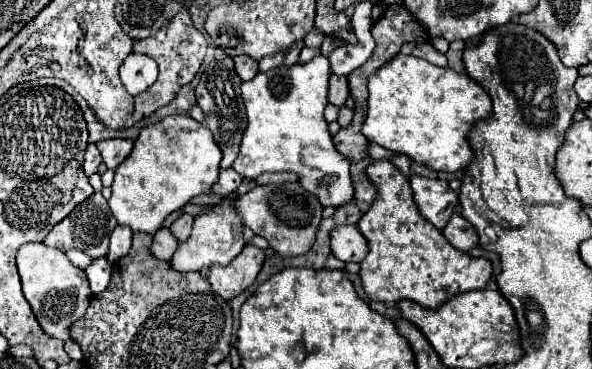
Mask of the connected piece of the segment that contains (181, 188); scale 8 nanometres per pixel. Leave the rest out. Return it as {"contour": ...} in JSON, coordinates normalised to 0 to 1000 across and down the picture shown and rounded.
{"contour":[[[316,306],[285,312],[265,333],[255,333],[238,350],[238,360],[225,393],[225,409],[194,458],[194,491],[188,501],[191,523],[184,539],[188,577],[201,610],[215,610],[225,626],[242,626],[242,631],[262,637],[272,621],[282,583],[289,583],[292,572],[316,556],[326,534],[356,523],[356,507],[370,485],[370,442],[373,442],[373,404],[370,404],[370,393],[363,393],[356,355],[346,339],[323,322],[323,312],[316,312]]]}

